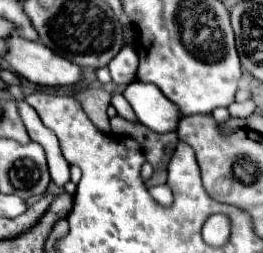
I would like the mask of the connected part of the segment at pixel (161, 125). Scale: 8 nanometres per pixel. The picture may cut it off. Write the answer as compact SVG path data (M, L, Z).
M133 81L123 91L125 99L133 107L139 123L149 127L155 133L167 133L175 131L179 123L179 111L177 107L161 93L159 87L151 83Z

